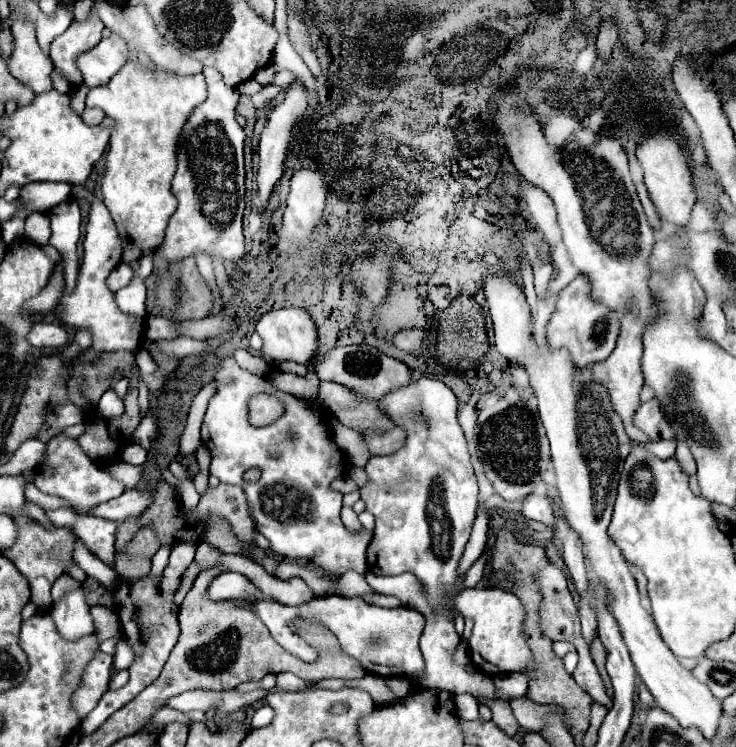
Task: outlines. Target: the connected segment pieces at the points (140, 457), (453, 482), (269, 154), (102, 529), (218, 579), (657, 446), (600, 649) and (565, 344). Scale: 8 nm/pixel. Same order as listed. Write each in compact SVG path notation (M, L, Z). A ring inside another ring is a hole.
M139 444L125 446L123 452L121 452L121 460L123 462L129 462L129 464L143 464L145 458L147 458L147 452Z
M421 378L385 396L383 400L379 400L379 406L407 430L407 442L399 452L391 456L373 456L365 464L369 484L361 488L361 500L367 504L367 510L375 516L375 534L367 548L369 570L377 576L397 576L403 572L411 572L417 576L425 590L425 598L433 608L433 616L427 618L425 630L421 634L421 652L425 658L425 686L443 688L451 694L471 694L473 698L499 700L501 696L497 696L497 688L491 676L485 676L481 670L461 666L453 660L459 636L453 628L455 610L451 598L455 596L457 582L461 580L457 568L475 522L479 493L477 478L469 462L465 436L457 422L457 398L451 392L451 388L447 388L443 382Z
M297 80L293 84L289 84L289 88L285 90L285 98L281 104L277 104L273 108L273 112L269 114L269 120L267 120L267 126L263 128L261 132L261 140L259 140L259 158L261 158L261 168L259 168L259 176L257 176L257 184L259 184L259 196L263 200L263 204L267 202L273 186L277 184L277 180L281 178L283 174L283 160L285 160L285 154L287 154L287 148L289 148L289 142L291 142L291 136L293 136L293 130L295 126L301 122L305 110L307 110L307 88Z
M59 508L53 512L47 512L51 522L55 526L69 526L77 536L85 542L85 546L97 554L99 560L103 560L109 568L115 568L115 532L117 522L97 518L97 516L79 516L71 512L69 508Z
M223 572L211 580L205 590L209 600L229 600L229 598L249 598L249 600L267 600L259 588L255 588L243 574Z
M660 440L655 442L648 442L645 444L646 448L653 453L653 455L660 458L670 458L674 456L677 442L676 440Z
M598 636L590 645L590 653L607 688L608 694L613 699L614 694L611 680L605 668L606 652Z
M577 276L565 290L557 302L557 308L547 324L547 342L551 348L567 348L579 368L587 368L599 360L605 360L617 342L619 336L619 314L603 304L593 300L593 306L585 306L585 292L589 294L589 280L585 276ZM579 296L579 302L577 302Z

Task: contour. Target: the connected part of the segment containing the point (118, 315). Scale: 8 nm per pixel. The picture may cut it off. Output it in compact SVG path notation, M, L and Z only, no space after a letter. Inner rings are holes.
M97 198L91 200L91 212L89 212L89 222L87 222L85 230L87 230L87 234L85 234L85 256L83 256L83 264L79 268L77 286L75 286L73 294L59 298L57 314L67 326L91 328L93 330L91 348L95 352L115 352L115 350L133 352L139 346L139 342L143 340L145 328L143 328L143 322L139 322L135 316L123 314L117 308L117 304L113 300L113 292L109 292L107 286L105 286L105 278L121 262L123 244L121 244L117 226L115 226L109 210Z

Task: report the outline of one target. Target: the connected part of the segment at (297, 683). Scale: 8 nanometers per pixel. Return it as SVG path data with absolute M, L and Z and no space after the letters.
M291 672L277 674L277 688L281 688L283 692L302 691L315 683L316 682L305 682L305 680L297 678L297 676L295 676L295 674L291 674Z

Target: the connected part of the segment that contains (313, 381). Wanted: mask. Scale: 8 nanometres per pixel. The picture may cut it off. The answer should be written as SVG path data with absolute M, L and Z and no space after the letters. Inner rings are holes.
M313 370L307 372L307 376L297 376L297 374L285 374L285 372L275 372L269 376L269 382L283 392L289 392L293 396L301 396L303 400L315 400L317 398L317 384L321 382Z

